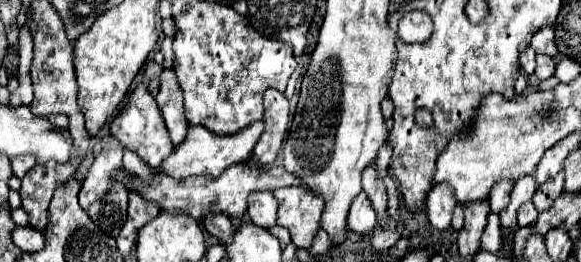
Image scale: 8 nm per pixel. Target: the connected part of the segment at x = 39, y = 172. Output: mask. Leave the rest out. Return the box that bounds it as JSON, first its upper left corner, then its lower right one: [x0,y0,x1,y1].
[20,164,66,230]

